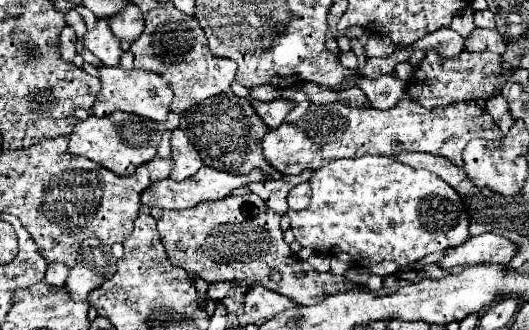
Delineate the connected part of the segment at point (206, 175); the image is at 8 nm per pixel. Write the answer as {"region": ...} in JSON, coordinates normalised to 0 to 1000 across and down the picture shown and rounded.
{"region":[[[384,503],[372,533],[357,533],[353,545],[342,545],[342,552],[331,552],[323,539],[312,539],[312,545],[297,545],[289,552],[282,570],[274,570],[267,582],[267,612],[278,618],[278,624],[301,624],[301,630],[331,630],[331,636],[342,636],[342,630],[365,630],[380,612],[395,612],[395,606],[418,606],[425,594],[433,594],[437,576],[444,570],[456,570],[456,564],[471,564],[474,552],[493,552],[501,545],[501,533],[493,533],[493,521],[474,521],[474,527],[463,527],[463,533],[440,533],[440,527],[429,527],[429,521],[414,521],[406,509],[391,509]]]}

